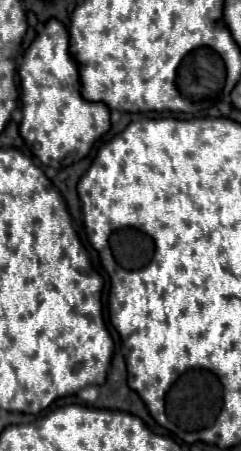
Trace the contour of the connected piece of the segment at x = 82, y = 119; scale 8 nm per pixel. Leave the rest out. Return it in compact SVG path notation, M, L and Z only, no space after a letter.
M49 20L44 30L30 44L24 64L18 70L20 74L20 90L22 90L22 122L20 136L24 138L30 152L44 164L50 166L54 162L62 162L64 158L84 158L94 142L108 132L110 128L110 110L102 102L86 102L80 96L80 78L78 66L68 54L68 32L58 20Z

